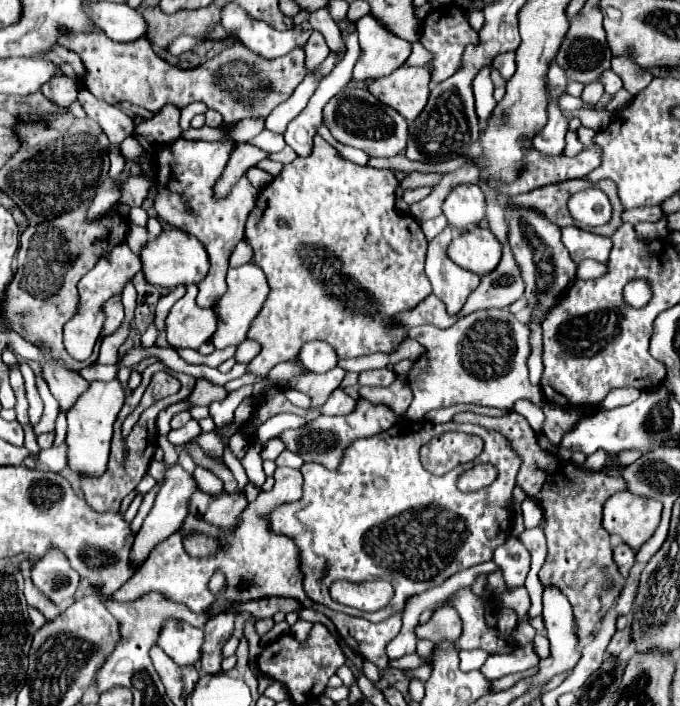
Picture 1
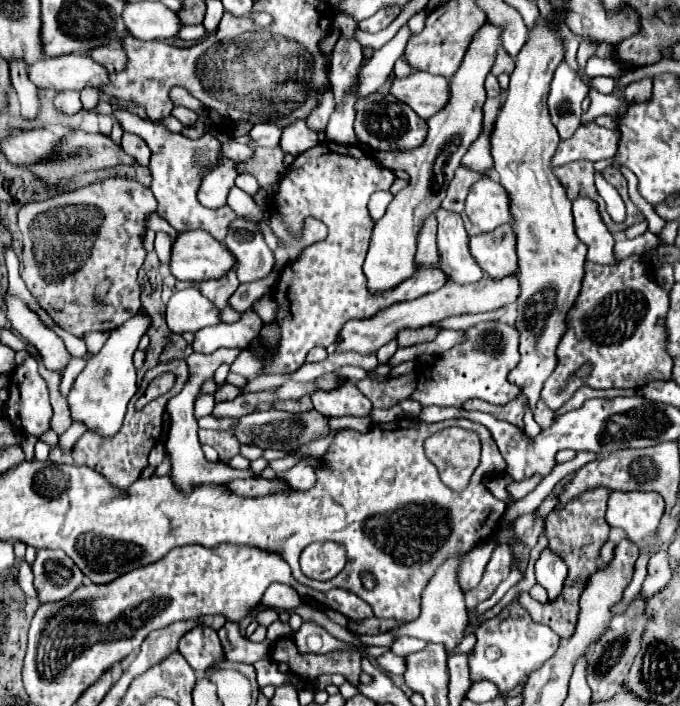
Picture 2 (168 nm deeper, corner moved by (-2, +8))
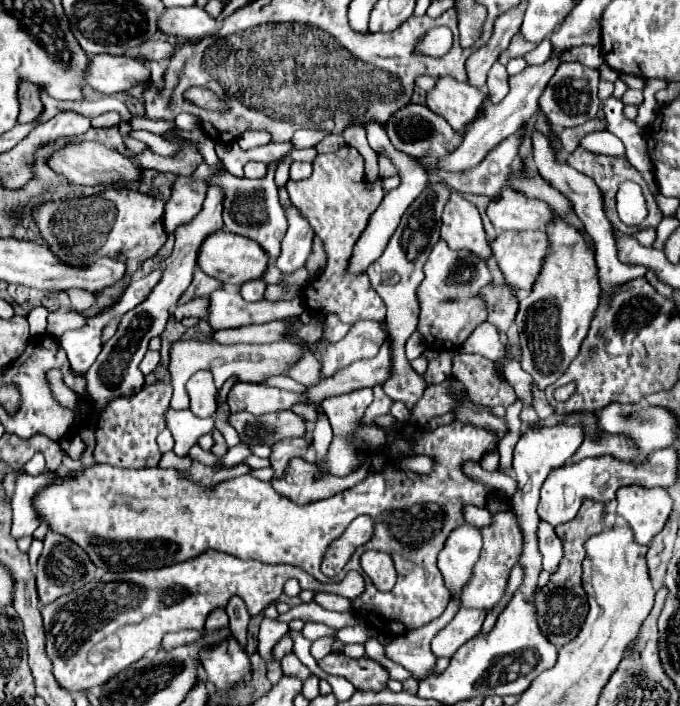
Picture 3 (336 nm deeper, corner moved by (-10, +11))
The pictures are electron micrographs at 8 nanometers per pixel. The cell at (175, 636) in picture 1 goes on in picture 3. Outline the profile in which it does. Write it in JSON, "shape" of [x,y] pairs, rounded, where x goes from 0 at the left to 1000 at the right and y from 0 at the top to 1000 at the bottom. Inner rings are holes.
{"shape":[[[332,907],[324,915],[300,924],[297,943],[303,949],[303,960],[321,977],[341,977],[356,966],[356,960],[371,955],[368,932],[350,907]]]}

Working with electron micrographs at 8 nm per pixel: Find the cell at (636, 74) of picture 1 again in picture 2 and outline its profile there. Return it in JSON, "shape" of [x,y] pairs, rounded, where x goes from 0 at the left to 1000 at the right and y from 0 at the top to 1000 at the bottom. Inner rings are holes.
{"shape":[[[947,109],[941,115],[932,115],[921,123],[918,129],[918,137],[924,146],[932,146],[932,143],[953,143],[959,135],[959,112],[956,109]]]}

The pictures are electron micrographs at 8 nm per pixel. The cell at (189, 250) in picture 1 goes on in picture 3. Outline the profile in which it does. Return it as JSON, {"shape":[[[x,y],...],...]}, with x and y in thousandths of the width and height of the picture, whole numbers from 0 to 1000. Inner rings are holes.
{"shape":[[[326,326],[326,329],[309,331],[300,340],[294,360],[291,360],[291,374],[306,391],[312,391],[312,394],[324,397],[329,405],[341,408],[341,405],[356,405],[359,399],[385,394],[391,385],[391,377],[394,377],[394,360],[374,340],[365,340],[359,334],[347,334],[347,331]]]}

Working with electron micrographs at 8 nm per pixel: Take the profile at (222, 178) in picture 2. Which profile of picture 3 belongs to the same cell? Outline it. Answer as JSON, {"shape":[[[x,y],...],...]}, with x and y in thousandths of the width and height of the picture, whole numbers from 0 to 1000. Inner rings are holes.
{"shape":[[[315,263],[306,266],[303,283],[297,297],[288,303],[288,309],[276,317],[268,317],[259,323],[259,346],[256,346],[256,357],[244,365],[241,371],[241,385],[235,399],[224,408],[221,419],[203,431],[197,439],[191,439],[188,445],[179,448],[179,456],[171,467],[171,473],[153,487],[144,510],[135,516],[135,521],[126,527],[126,538],[129,538],[129,558],[138,569],[138,578],[147,581],[150,575],[156,575],[159,569],[179,564],[179,561],[194,561],[200,558],[209,547],[212,547],[212,530],[206,527],[203,516],[209,513],[215,496],[218,496],[218,484],[224,476],[235,476],[241,470],[241,462],[250,450],[250,436],[259,433],[262,422],[271,416],[271,411],[279,405],[282,399],[282,388],[288,382],[288,363],[294,354],[294,346],[312,331],[329,323],[326,317],[326,272]]]}

